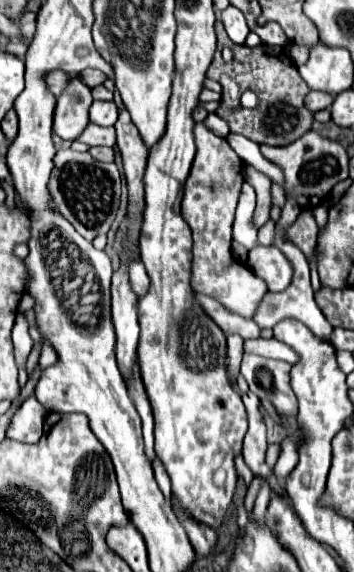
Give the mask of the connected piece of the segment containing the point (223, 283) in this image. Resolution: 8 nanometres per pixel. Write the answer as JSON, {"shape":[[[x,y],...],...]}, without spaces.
{"shape":[[[196,123],[196,157],[184,183],[182,217],[192,229],[192,265],[194,265],[194,291],[220,301],[226,309],[240,313],[244,317],[254,317],[258,305],[268,293],[266,283],[254,275],[252,269],[232,269],[232,223],[238,197],[244,183],[244,163],[234,153],[224,137],[214,135],[204,123]]]}

